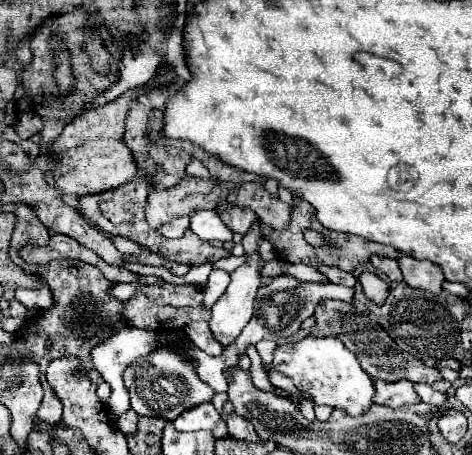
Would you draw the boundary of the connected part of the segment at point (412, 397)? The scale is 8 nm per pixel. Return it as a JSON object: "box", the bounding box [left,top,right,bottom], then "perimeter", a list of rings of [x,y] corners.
{"box":[374,381,418,407],"perimeter":[[[374,381],[376,385],[376,403],[386,407],[402,407],[418,403],[418,393],[414,391],[414,385],[410,381],[396,381],[396,383],[384,383]]]}

